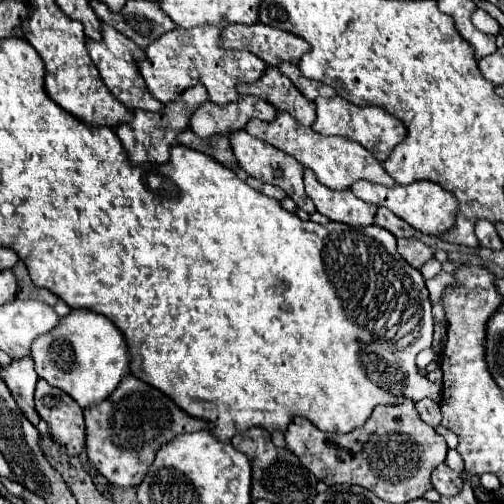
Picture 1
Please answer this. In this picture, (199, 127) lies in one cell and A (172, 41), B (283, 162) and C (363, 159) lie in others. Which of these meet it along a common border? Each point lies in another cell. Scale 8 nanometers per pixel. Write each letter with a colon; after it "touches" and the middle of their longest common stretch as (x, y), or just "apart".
A: touches (223, 104)
B: touches (236, 129)
C: touches (261, 120)

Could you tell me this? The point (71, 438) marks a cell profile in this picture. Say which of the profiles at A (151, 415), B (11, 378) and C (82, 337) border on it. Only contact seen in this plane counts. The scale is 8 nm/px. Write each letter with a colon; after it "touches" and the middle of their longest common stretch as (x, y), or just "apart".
A: touches (84, 429)
B: touches (38, 411)
C: touches (63, 391)

